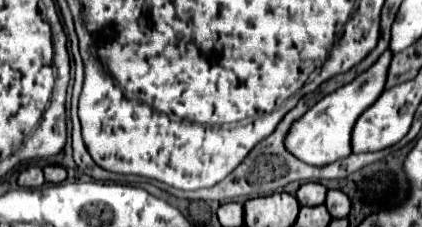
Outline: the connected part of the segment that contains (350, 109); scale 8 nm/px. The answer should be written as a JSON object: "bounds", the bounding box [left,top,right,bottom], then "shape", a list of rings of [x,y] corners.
{"bounds":[286,51,392,165],"shape":[[[384,51],[380,59],[364,73],[360,73],[352,83],[336,89],[334,93],[326,95],[322,101],[318,101],[312,109],[308,109],[288,131],[286,137],[286,149],[294,153],[298,159],[310,165],[330,165],[338,159],[344,159],[352,153],[352,127],[356,119],[380,97],[386,85],[388,67],[392,61],[392,51]]]}

